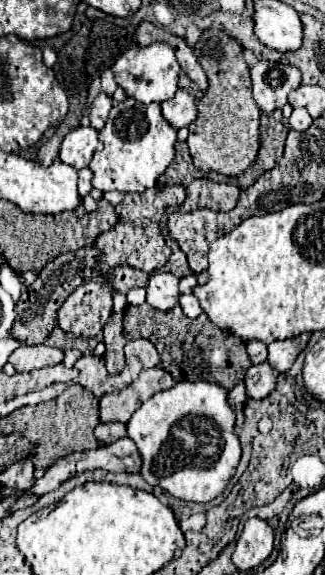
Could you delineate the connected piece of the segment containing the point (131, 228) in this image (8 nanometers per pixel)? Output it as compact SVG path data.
M157 185L143 193L125 193L123 203L115 207L123 223L117 223L111 231L99 235L95 241L95 245L103 249L103 261L99 269L111 269L115 265L131 265L147 273L161 269L169 261L171 249L165 245L163 233L159 229L159 221L167 211L167 207L179 207L183 201L185 201L185 189L181 185L173 185L173 187Z

